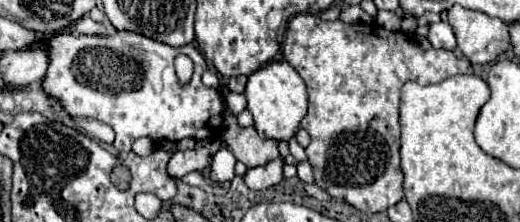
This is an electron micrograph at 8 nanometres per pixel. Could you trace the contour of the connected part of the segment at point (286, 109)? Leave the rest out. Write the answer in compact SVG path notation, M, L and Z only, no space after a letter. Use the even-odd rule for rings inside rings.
M285 60L271 62L269 66L255 70L249 76L245 96L247 96L247 110L253 114L255 130L259 132L261 138L289 142L297 134L301 120L307 114L309 100L307 100L305 84L303 84L301 76Z

